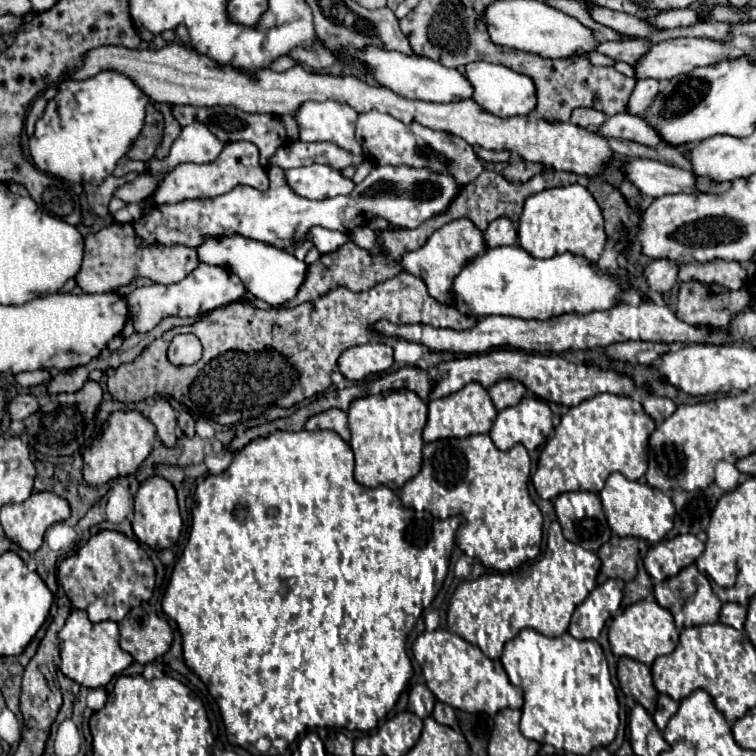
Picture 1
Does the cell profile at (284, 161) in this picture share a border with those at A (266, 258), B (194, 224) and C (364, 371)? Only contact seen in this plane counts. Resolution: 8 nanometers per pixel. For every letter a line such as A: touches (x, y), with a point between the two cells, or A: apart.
A: apart
B: touches (278, 166)
C: apart

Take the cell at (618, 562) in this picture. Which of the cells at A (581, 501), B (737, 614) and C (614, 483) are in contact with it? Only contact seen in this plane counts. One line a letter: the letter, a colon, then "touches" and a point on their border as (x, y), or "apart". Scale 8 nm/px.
A: touches (604, 543)
B: apart
C: touches (626, 535)

